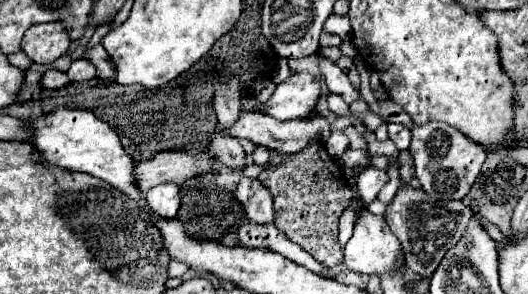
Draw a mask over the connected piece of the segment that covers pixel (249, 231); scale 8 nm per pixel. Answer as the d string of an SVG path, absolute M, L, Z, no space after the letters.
M245 222L239 228L239 244L251 246L251 248L267 248L273 252L279 252L281 256L293 260L299 266L309 268L311 272L319 272L321 276L329 276L327 268L321 266L309 252L299 248L297 244L289 242L281 230L277 230L273 224L255 224L255 222Z

